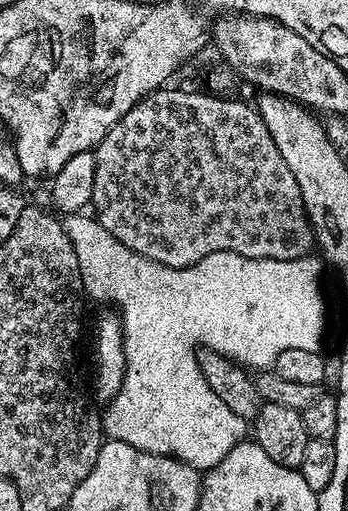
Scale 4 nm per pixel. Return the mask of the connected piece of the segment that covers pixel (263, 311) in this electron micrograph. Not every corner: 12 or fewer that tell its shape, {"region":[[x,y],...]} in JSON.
{"region":[[67,214],[122,307],[107,436],[205,473],[248,435],[198,350],[322,351],[321,258],[169,267]]}

